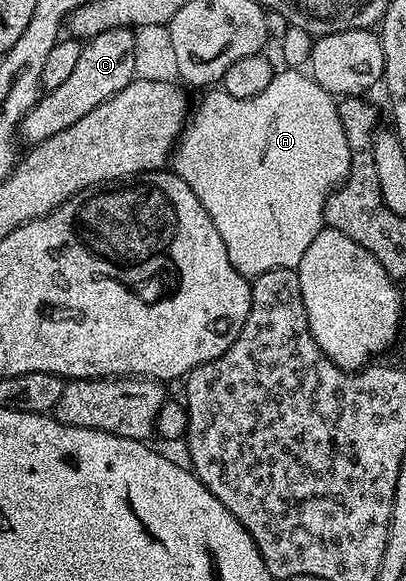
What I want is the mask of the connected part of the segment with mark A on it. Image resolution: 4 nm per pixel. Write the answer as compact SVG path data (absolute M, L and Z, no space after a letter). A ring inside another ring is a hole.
M287 67L276 72L269 87L265 87L265 91L261 91L261 95L253 95L253 99L233 99L233 95L229 95L221 87L209 90L200 99L199 106L196 109L194 106L190 110L187 124L184 125L183 132L179 134L179 140L175 142L173 171L181 180L189 183L189 191L193 191L193 195L197 195L197 199L201 199L201 207L205 207L209 219L213 219L213 227L217 227L217 235L221 235L221 239L229 251L229 263L233 263L233 267L237 267L237 271L243 277L254 279L265 271L274 269L298 270L301 255L305 255L309 243L313 243L313 239L317 239L319 232L325 228L323 208L327 197L347 180L347 175L353 168L351 153L353 154L353 146L345 135L345 127L341 123L336 98L332 97L330 93L326 93L306 72L300 71L298 68Z

